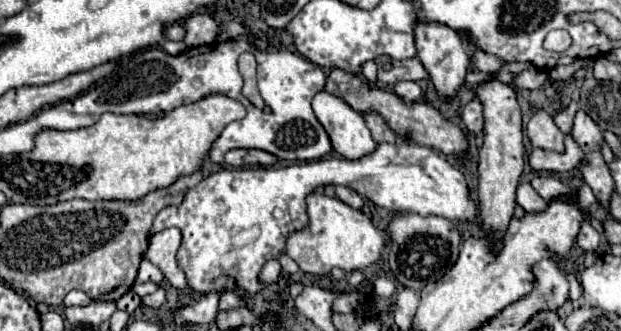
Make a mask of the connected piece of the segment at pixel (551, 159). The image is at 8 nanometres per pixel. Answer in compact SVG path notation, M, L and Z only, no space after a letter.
M566 136L564 152L548 152L548 150L540 150L540 148L532 148L528 152L532 168L552 170L556 173L572 170L583 156L582 148L576 144L576 140L572 140L572 136Z

